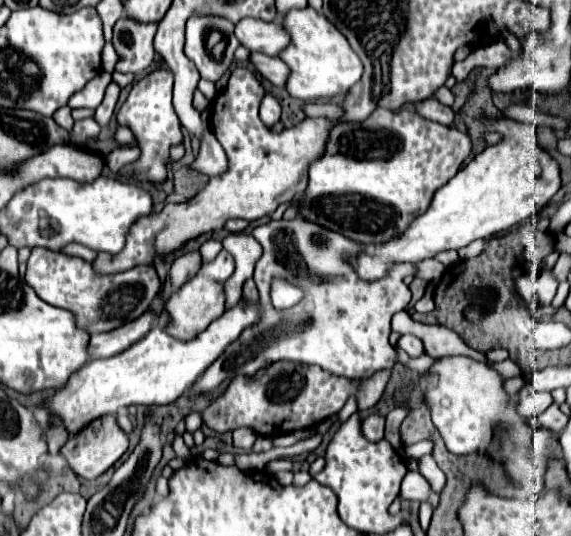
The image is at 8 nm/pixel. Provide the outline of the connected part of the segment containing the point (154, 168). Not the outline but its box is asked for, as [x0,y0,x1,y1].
[116,69,182,181]

